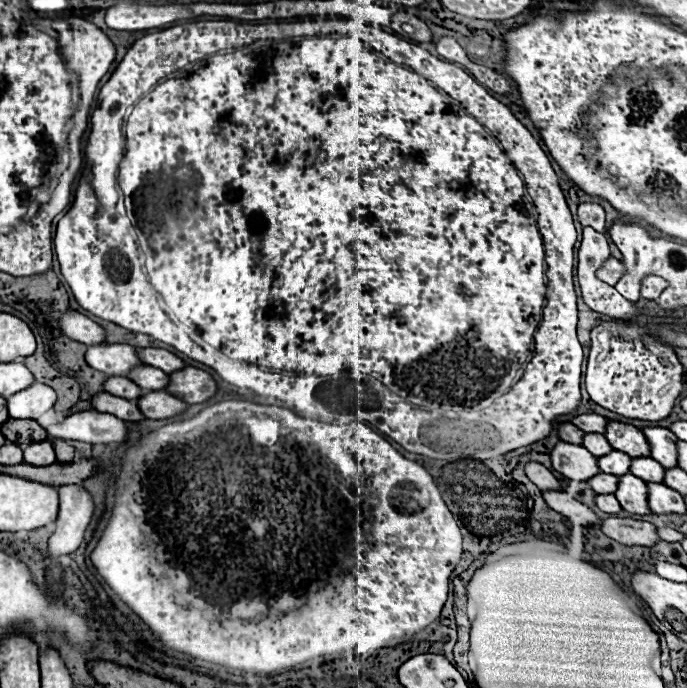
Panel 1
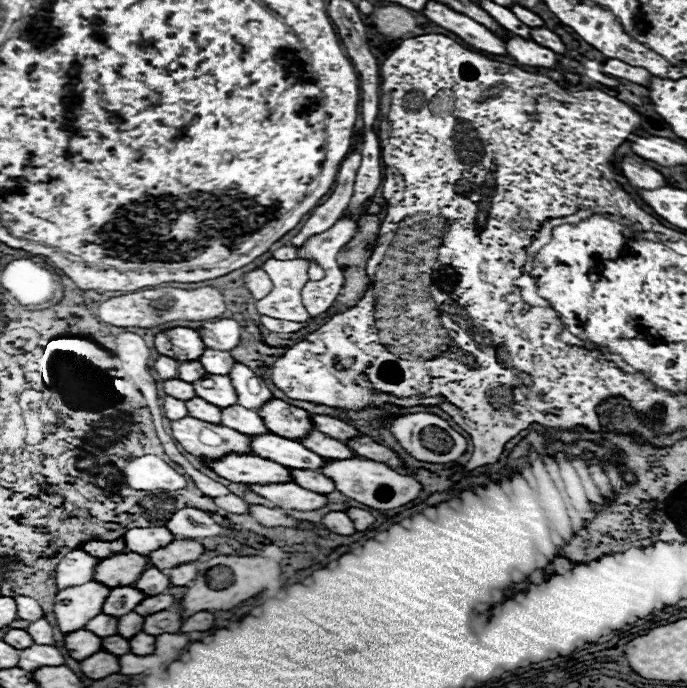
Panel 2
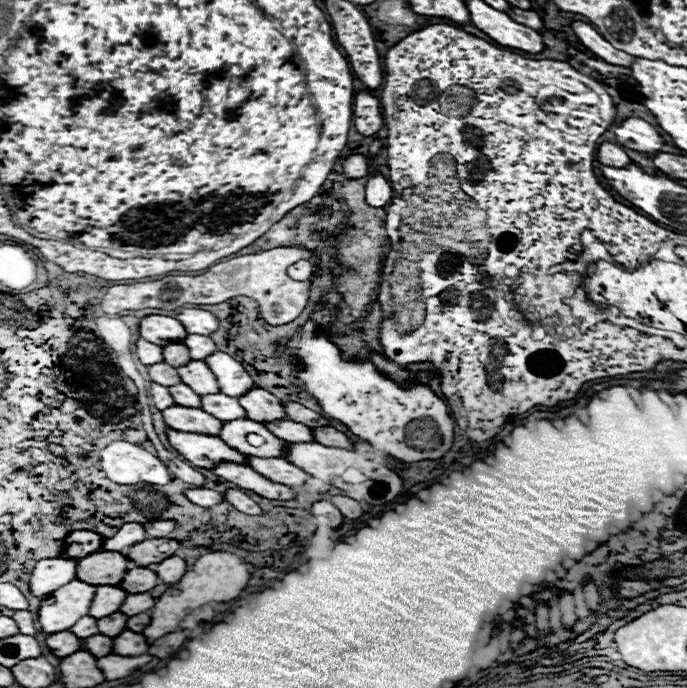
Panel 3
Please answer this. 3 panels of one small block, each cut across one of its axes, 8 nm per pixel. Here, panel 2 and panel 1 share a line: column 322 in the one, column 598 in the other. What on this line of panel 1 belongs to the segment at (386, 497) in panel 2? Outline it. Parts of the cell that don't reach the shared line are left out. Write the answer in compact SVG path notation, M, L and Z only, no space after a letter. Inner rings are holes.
M558 442L552 449L552 467L564 476L588 480L592 474L600 474L596 466L596 456L592 456L583 446Z

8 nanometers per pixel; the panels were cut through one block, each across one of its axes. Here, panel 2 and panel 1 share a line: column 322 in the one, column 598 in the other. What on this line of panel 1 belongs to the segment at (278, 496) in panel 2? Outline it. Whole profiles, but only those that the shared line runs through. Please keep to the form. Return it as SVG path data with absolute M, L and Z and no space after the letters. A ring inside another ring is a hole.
M598 494L598 496L596 496L596 506L598 506L600 510L604 510L604 512L610 512L610 514L622 510L622 506L620 506L620 502L614 498L614 494Z

